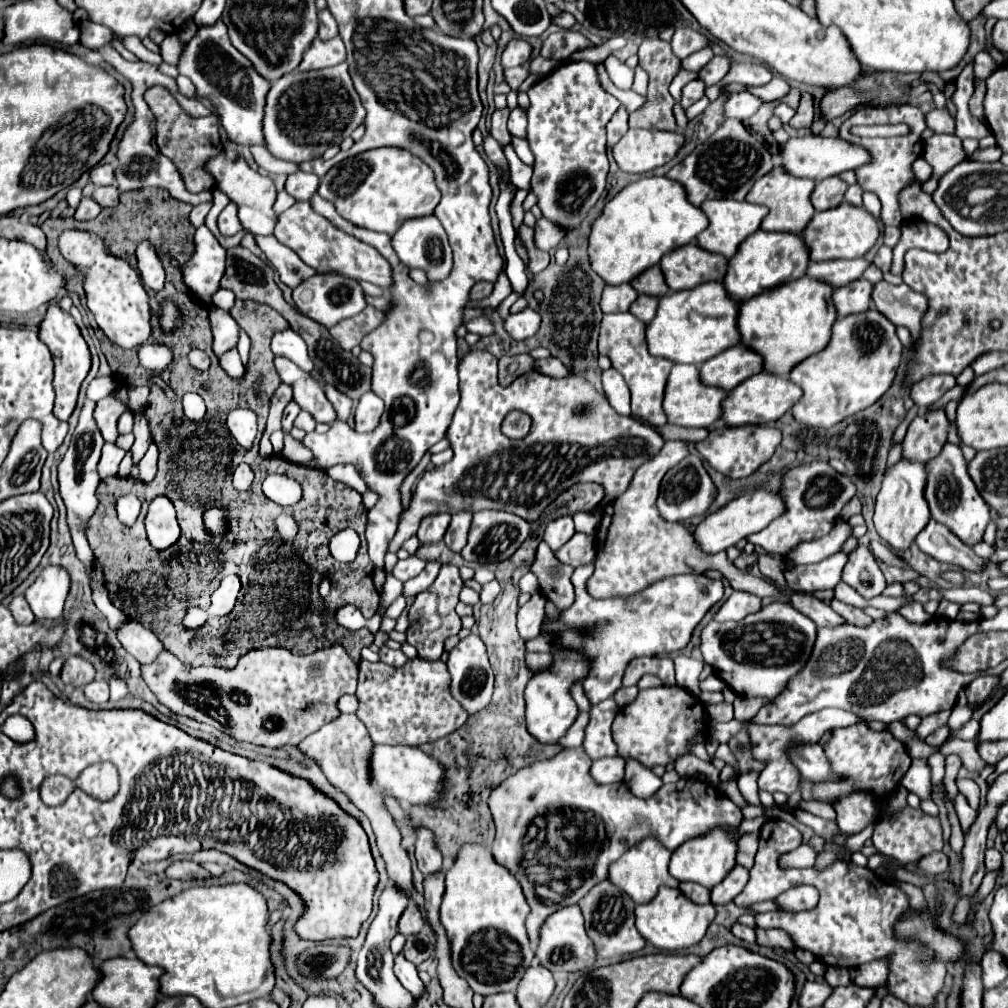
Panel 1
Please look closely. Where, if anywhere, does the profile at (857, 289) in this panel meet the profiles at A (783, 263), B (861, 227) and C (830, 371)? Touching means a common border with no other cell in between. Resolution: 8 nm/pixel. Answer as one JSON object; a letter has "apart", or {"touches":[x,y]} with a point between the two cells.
{"A":"apart","B":"apart","C":{"touches":[856,313]}}

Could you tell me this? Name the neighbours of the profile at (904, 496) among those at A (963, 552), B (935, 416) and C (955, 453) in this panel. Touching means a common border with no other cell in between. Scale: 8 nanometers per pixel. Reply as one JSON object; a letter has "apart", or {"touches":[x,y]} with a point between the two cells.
{"A":{"touches":[921,530]},"B":{"touches":[912,461]},"C":{"touches":[924,492]}}

